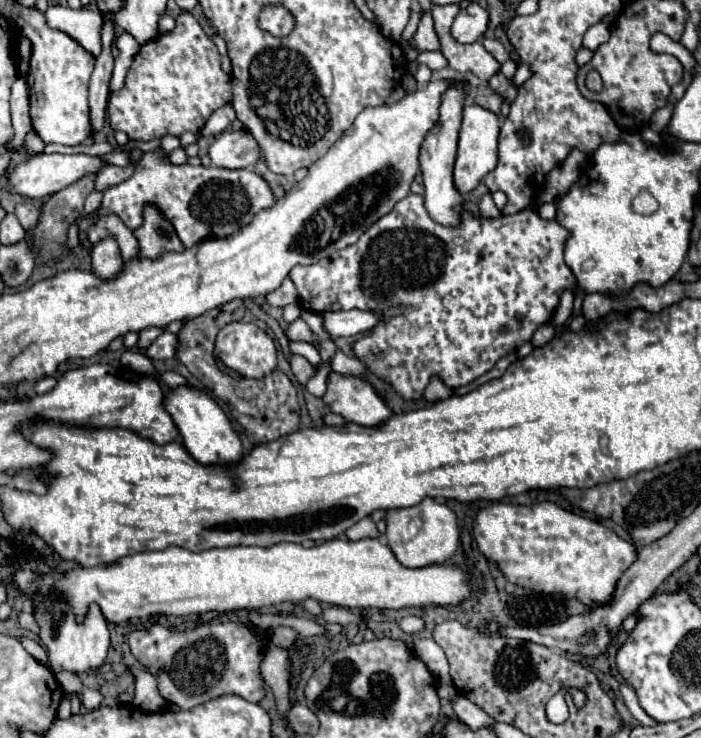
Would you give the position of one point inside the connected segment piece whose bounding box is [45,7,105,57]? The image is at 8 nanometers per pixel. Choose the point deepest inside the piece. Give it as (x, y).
(83, 26)

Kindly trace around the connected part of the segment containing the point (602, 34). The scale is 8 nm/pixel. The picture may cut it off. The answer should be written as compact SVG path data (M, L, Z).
M597 23L585 33L583 47L595 51L601 43L605 43L605 39L609 39L609 23Z

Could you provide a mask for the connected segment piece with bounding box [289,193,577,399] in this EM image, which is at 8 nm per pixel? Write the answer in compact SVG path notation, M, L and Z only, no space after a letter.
M409 193L405 199L401 199L395 209L391 213L387 213L385 217L381 217L379 221L375 221L361 237L355 245L349 245L313 265L297 265L291 269L289 277L291 281L295 283L297 291L299 291L299 301L301 301L301 307L303 309L309 309L309 311L317 311L317 313L323 313L323 311L339 311L339 309L381 309L383 311L383 327L375 327L371 331L369 337L357 341L353 345L353 351L355 355L367 363L381 379L387 379L393 389L405 397L405 399L419 399L423 397L423 391L429 383L429 377L431 375L437 375L447 387L455 389L455 387L461 387L461 385L467 385L471 381L475 381L477 377L481 377L483 373L487 373L499 357L505 357L507 353L515 351L517 347L521 347L525 341L529 341L535 333L535 329L549 321L557 303L559 303L559 295L563 289L571 289L575 287L577 283L573 281L573 271L565 265L565 259L563 259L563 249L565 249L565 241L569 239L569 231L555 219L547 221L547 219L541 219L539 213L535 209L523 209L521 213L515 213L515 215L501 215L499 219L485 219L485 217L475 217L473 213L467 213L463 217L463 221L457 225L457 227L443 227L439 223L435 223L427 209L425 209L425 199L423 195L415 195L415 193Z

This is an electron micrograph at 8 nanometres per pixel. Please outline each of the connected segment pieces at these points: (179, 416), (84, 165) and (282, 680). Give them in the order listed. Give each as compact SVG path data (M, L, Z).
M179 385L175 389L165 391L163 395L163 407L173 417L185 449L191 453L191 457L203 465L231 465L241 459L241 441L235 429L231 427L231 421L223 413L223 409L215 403L215 399L193 385Z
M37 155L33 159L27 159L23 163L19 163L11 173L9 173L9 191L11 193L19 193L23 197L31 197L31 199L43 199L49 197L61 189L65 189L67 185L71 185L73 181L79 181L85 175L99 175L101 169L105 167L105 161L101 155Z
M269 643L265 657L261 661L261 675L275 695L277 711L283 715L289 709L289 699L287 699L287 693L289 693L289 651L275 643Z

